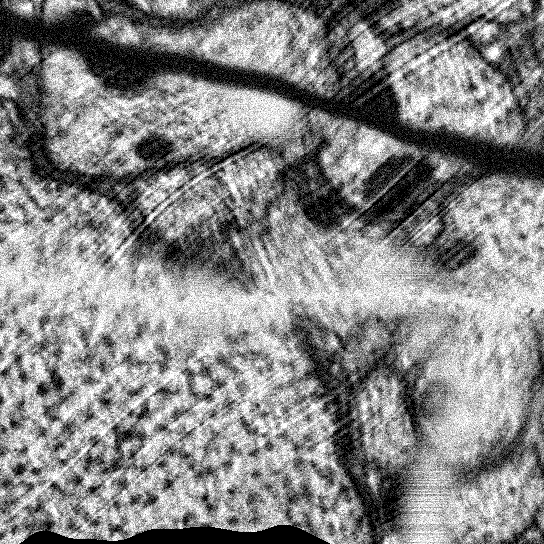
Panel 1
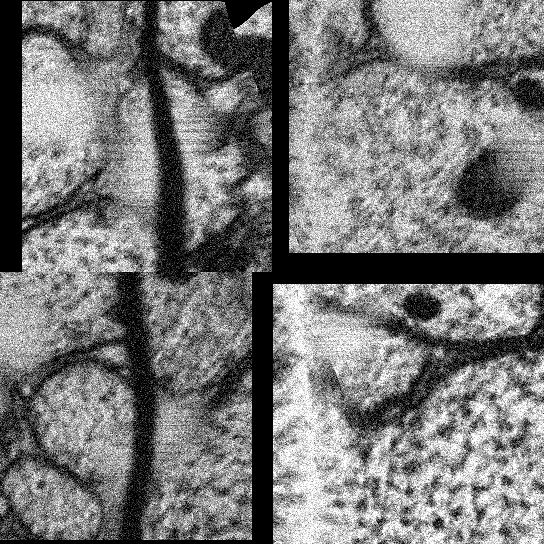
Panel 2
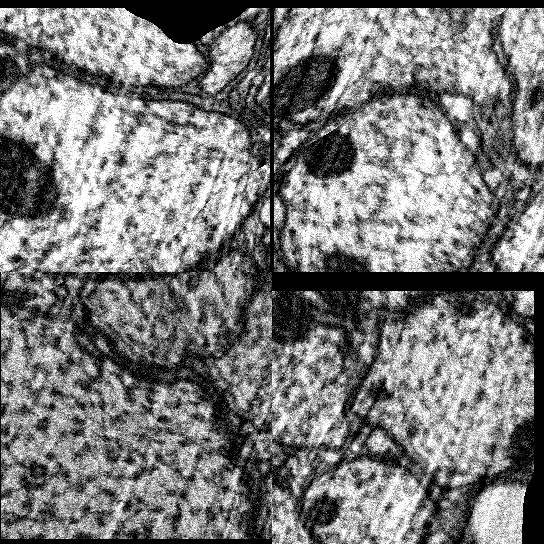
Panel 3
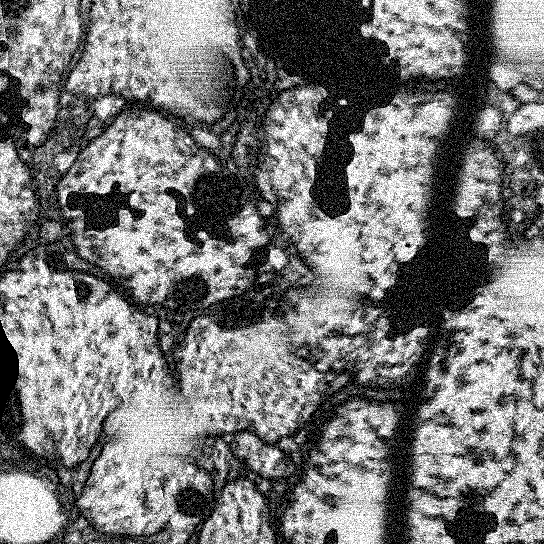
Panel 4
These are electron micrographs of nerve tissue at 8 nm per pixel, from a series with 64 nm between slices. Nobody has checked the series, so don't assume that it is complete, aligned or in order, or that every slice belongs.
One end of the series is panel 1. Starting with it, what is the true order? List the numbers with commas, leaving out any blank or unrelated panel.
1, 2, 3, 4

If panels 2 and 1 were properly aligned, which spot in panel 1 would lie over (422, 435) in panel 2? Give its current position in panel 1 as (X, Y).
(130, 271)

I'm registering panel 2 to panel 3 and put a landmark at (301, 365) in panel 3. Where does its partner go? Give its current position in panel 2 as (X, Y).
(156, 308)

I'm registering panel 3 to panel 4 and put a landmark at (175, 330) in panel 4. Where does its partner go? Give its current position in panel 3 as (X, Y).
(359, 343)

